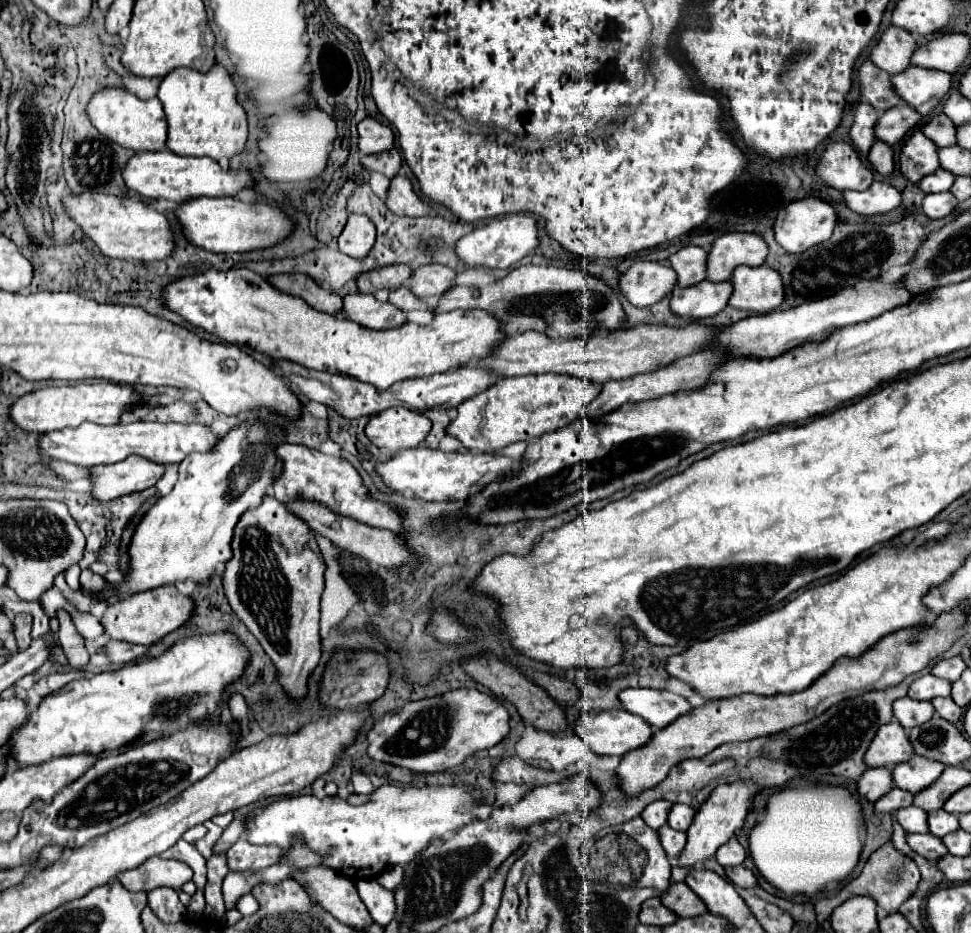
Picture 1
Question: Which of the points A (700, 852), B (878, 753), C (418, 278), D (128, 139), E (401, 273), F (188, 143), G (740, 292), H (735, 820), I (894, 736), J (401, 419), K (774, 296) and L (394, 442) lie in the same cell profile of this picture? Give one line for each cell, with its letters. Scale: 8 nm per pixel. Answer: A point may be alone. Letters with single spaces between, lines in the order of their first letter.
A H
B I
C
D
E
F
G K
J L

